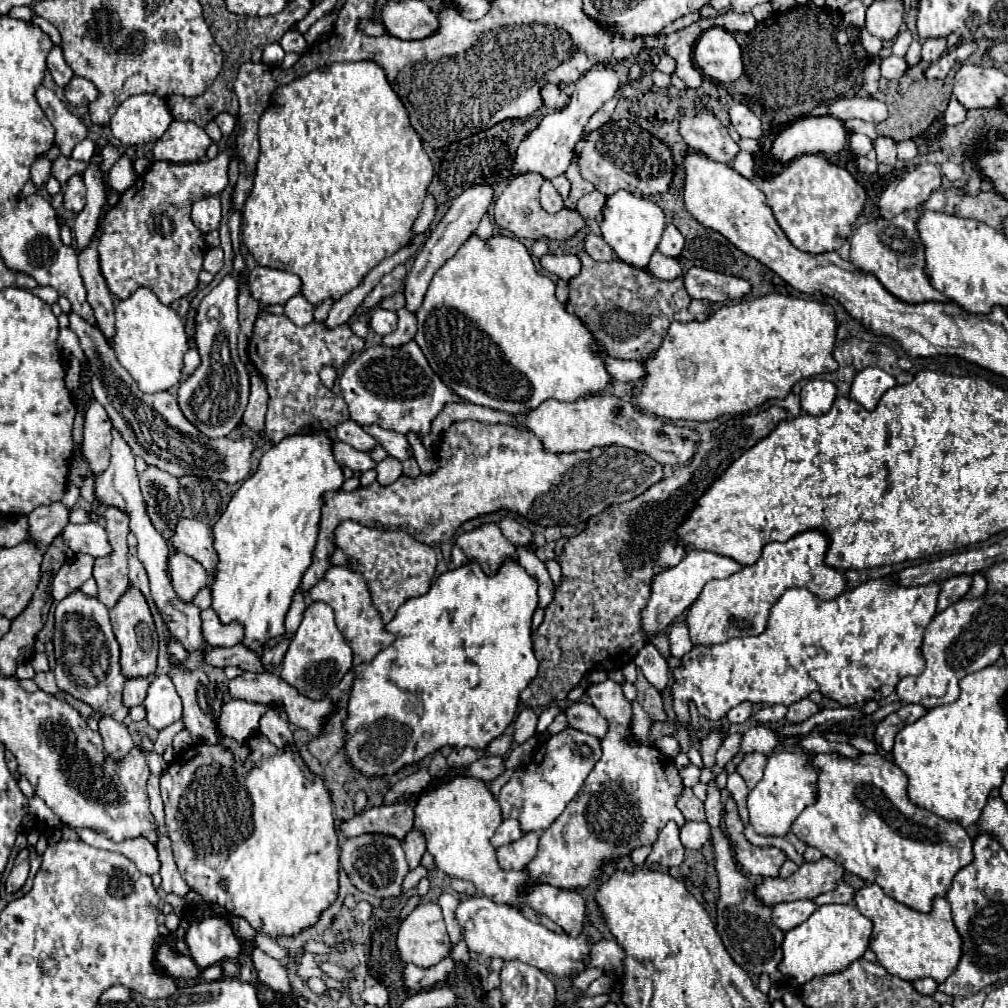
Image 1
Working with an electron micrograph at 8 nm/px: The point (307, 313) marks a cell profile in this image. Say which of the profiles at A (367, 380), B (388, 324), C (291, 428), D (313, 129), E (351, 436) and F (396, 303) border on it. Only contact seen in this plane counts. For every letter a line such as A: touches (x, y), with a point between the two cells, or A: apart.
A: apart
B: apart
C: touches (295, 323)
D: touches (307, 299)
E: apart
F: apart

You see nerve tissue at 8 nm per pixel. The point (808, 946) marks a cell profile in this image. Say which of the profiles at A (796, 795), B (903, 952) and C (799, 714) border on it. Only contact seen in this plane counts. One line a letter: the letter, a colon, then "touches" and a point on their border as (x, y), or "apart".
A: apart
B: touches (867, 918)
C: apart

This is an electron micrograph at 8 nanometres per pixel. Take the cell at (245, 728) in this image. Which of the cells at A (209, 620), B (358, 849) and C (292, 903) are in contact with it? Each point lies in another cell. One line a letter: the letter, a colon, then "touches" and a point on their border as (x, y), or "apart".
A: apart
B: apart
C: touches (251, 736)

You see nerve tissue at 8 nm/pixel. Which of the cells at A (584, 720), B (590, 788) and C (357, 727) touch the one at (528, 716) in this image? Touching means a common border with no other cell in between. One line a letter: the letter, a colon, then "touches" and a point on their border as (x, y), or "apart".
A: apart
B: apart
C: touches (516, 714)

